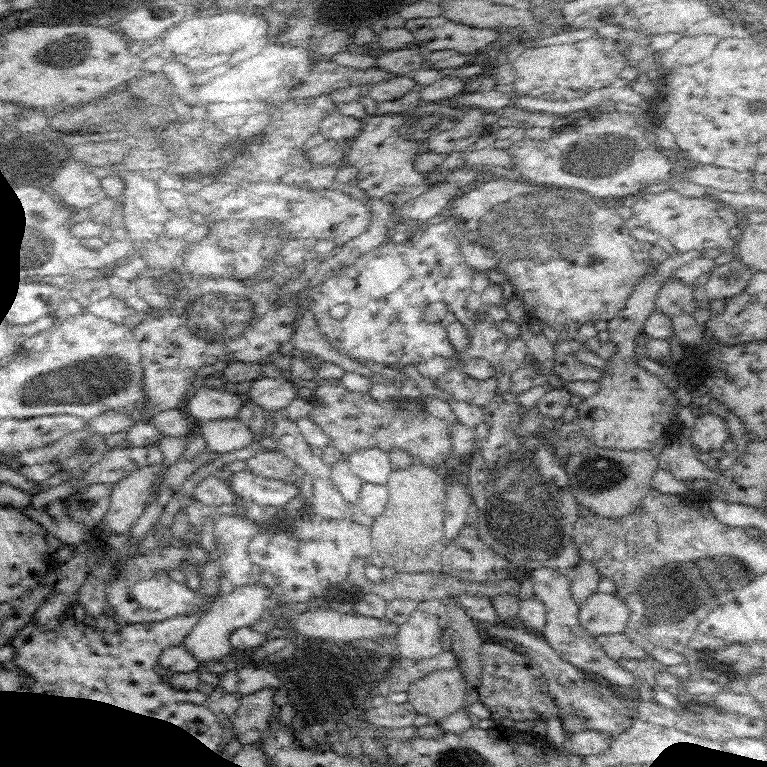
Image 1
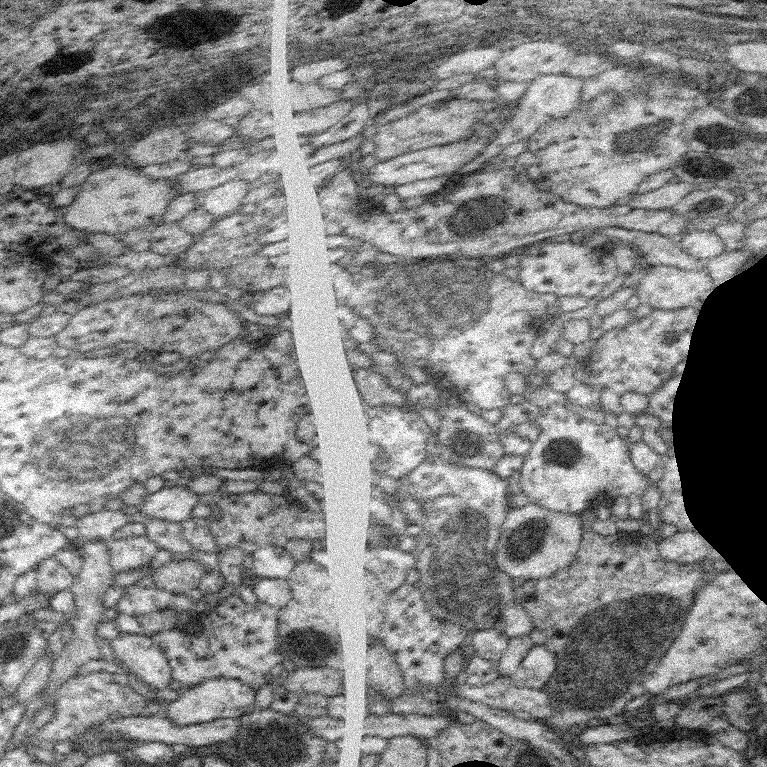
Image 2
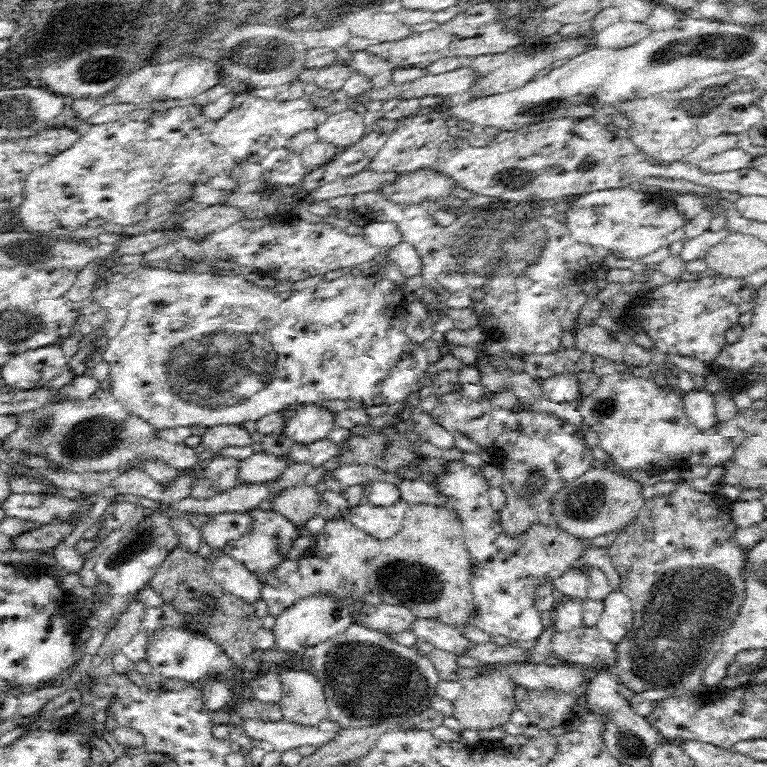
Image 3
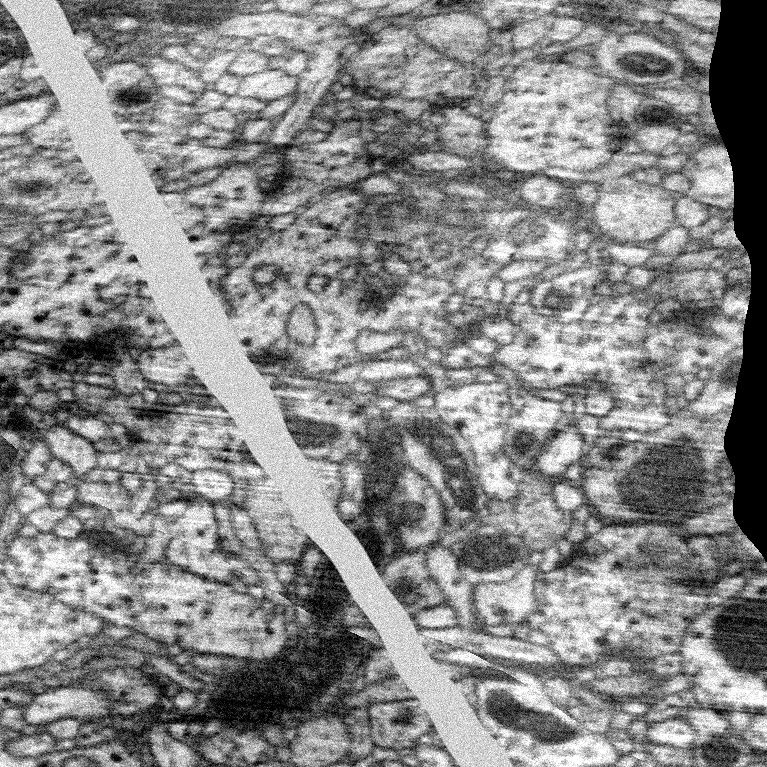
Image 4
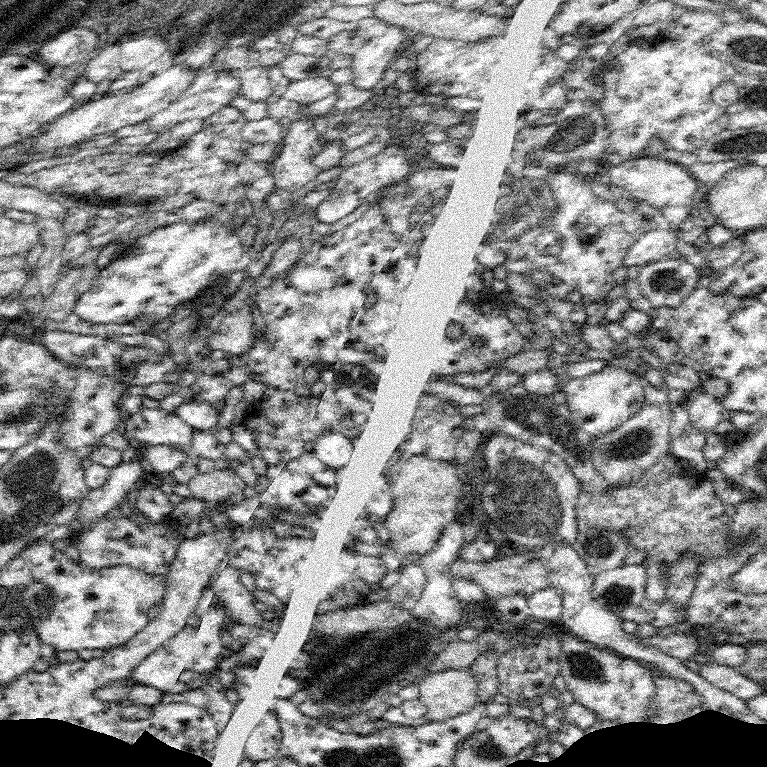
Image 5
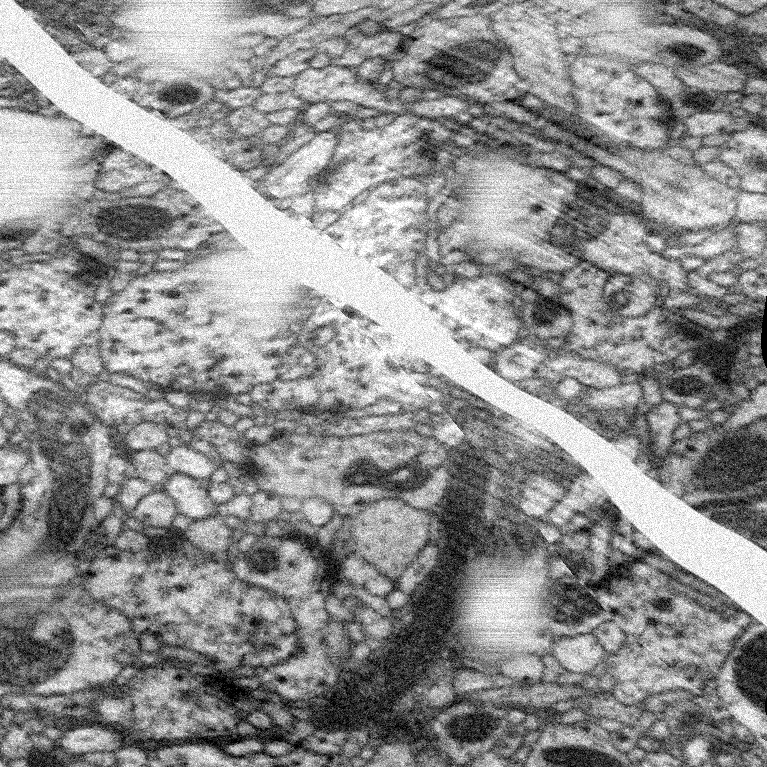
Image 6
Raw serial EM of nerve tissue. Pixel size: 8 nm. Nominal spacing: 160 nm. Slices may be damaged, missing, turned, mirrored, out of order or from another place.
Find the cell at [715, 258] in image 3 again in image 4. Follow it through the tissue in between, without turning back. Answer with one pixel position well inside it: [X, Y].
[628, 212]

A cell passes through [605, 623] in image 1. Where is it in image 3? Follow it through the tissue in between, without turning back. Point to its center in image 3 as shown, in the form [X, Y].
[617, 619]

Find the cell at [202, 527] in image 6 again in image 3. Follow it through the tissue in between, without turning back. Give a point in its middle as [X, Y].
[300, 503]

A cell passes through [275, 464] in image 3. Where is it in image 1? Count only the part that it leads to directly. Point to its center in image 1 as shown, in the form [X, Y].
[227, 435]

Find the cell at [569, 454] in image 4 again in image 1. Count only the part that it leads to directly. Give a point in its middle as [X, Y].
[710, 433]

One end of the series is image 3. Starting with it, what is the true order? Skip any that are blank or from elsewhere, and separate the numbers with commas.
3, 2, 1, 5, 4, 6

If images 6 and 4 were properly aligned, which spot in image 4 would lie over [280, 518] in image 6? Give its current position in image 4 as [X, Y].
[175, 484]

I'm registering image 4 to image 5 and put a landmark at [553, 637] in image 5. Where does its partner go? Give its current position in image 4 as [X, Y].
[462, 670]

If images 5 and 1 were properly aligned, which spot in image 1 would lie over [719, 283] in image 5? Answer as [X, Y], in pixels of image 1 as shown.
[736, 316]

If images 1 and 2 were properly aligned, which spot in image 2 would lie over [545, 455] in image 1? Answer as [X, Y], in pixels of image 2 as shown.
[489, 519]

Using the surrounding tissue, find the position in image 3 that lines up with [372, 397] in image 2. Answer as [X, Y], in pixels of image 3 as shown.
[428, 333]

